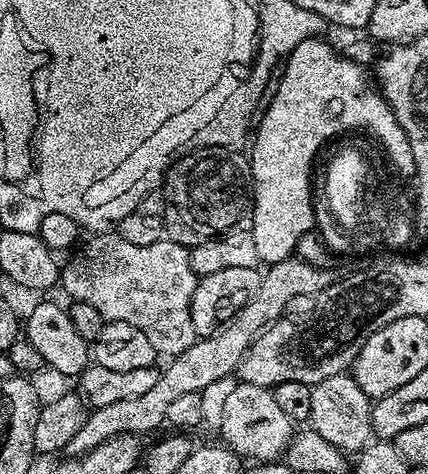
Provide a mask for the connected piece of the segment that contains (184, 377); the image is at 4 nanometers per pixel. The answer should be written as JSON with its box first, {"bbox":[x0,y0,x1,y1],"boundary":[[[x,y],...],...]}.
{"bbox":[63,257,334,457],"boundary":[[[289,257],[271,264],[267,268],[268,272],[266,270],[263,272],[255,297],[219,331],[197,338],[196,343],[190,345],[181,355],[175,356],[169,362],[172,364],[160,371],[158,381],[146,393],[139,394],[138,397],[114,401],[113,404],[105,407],[95,408],[82,425],[82,429],[78,429],[74,437],[70,437],[63,454],[68,457],[85,455],[90,449],[102,445],[116,435],[147,436],[147,431],[156,431],[160,426],[165,426],[170,413],[170,405],[176,398],[183,397],[185,393],[200,392],[213,381],[232,375],[244,354],[247,353],[248,346],[256,340],[257,335],[264,328],[285,314],[287,302],[292,297],[303,294],[317,296],[334,282],[334,275],[330,272],[319,271],[314,264],[296,258]]]}

